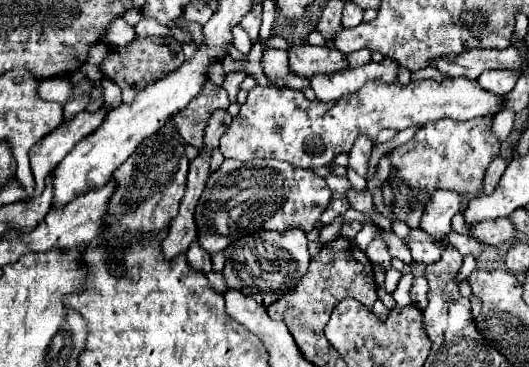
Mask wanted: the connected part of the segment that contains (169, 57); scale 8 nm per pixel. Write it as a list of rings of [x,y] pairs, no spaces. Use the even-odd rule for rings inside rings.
[[[136,37],[126,47],[110,47],[106,53],[106,59],[100,65],[100,71],[104,77],[108,77],[112,83],[116,83],[122,89],[124,103],[132,103],[132,99],[142,91],[148,83],[154,83],[156,79],[162,79],[164,75],[176,71],[184,63],[182,45],[172,37]]]

